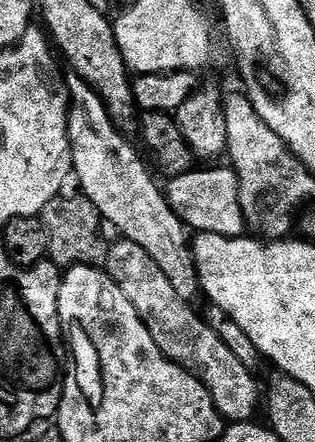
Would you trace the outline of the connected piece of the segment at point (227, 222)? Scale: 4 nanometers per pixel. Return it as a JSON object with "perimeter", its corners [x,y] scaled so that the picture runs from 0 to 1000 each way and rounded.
{"perimeter":[[[651,376],[641,389],[629,385],[603,385],[584,389],[578,398],[546,400],[533,410],[530,446],[537,462],[549,471],[552,482],[575,495],[578,505],[597,511],[616,527],[679,525],[698,534],[752,538],[768,532],[765,516],[781,514],[778,486],[765,482],[765,450],[759,448],[759,430],[752,428],[752,391],[737,378],[670,380],[683,376]]]}

